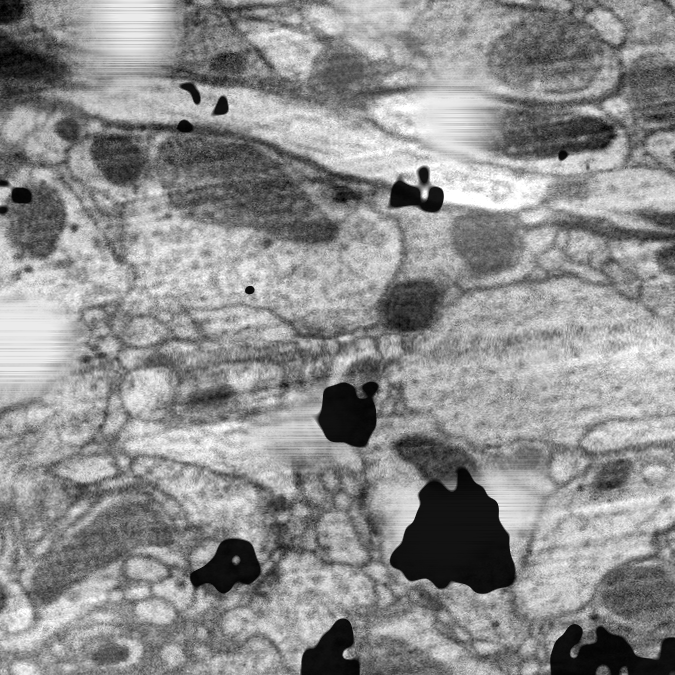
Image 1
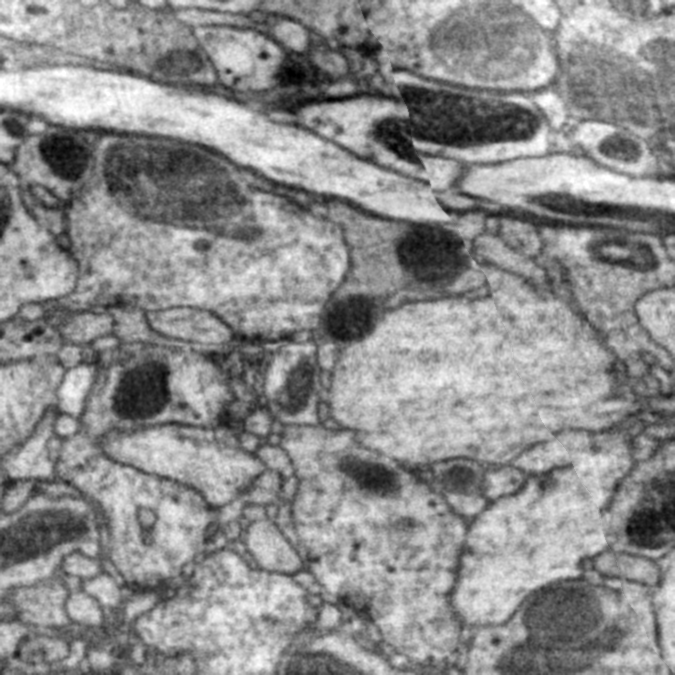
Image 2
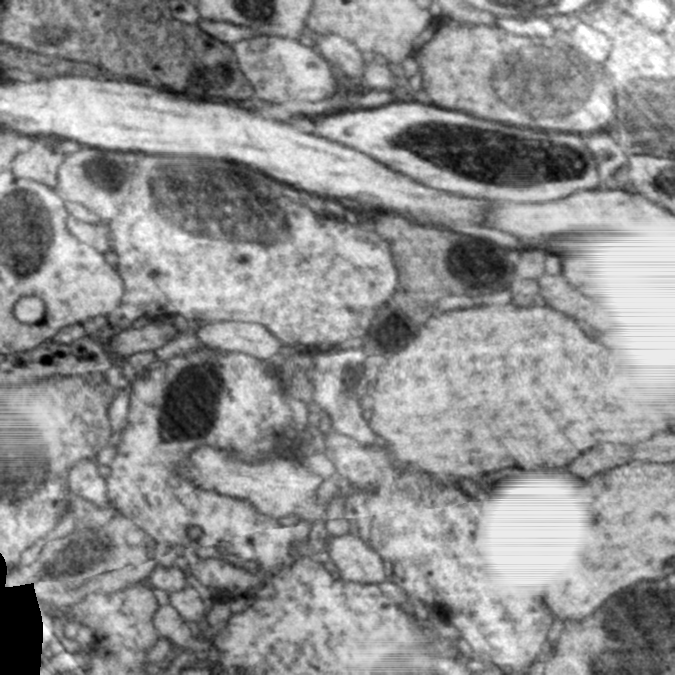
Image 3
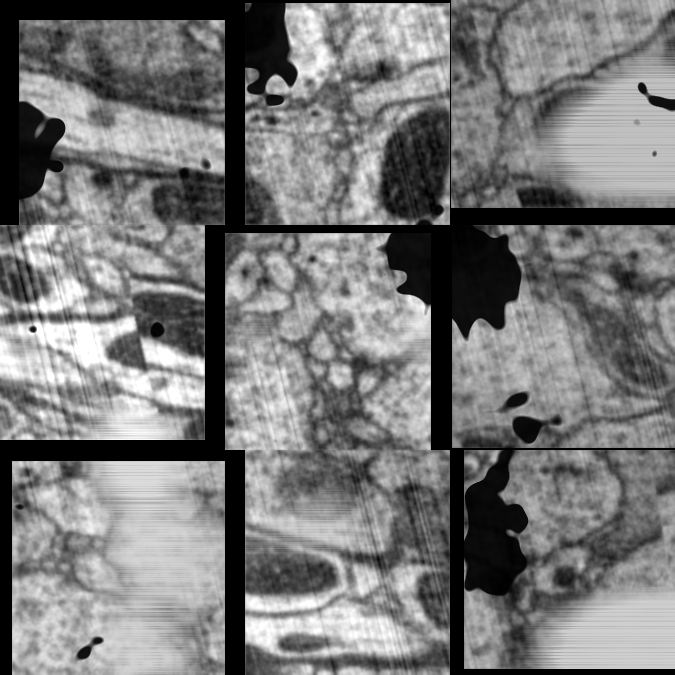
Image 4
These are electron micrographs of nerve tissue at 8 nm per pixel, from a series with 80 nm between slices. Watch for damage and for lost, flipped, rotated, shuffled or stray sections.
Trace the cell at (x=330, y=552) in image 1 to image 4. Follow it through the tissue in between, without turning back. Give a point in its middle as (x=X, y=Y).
(x=90, y=569)

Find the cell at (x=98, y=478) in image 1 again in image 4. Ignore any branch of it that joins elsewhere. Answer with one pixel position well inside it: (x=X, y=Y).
(x=280, y=272)

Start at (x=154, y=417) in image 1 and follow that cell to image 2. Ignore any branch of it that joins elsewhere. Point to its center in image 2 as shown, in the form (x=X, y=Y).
(x=73, y=391)

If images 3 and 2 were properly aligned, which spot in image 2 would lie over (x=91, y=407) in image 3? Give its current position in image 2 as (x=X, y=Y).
(x=44, y=390)

